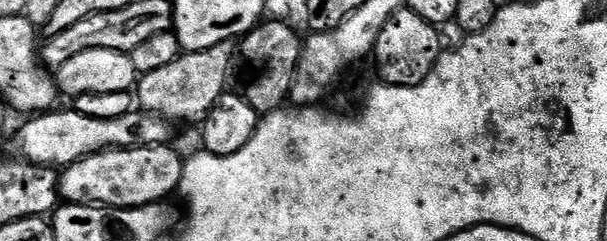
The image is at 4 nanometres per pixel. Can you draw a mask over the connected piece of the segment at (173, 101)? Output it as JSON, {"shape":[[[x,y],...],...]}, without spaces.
{"shape":[[[226,40],[209,50],[184,52],[177,62],[169,62],[161,70],[139,76],[137,80],[137,104],[144,112],[153,112],[157,116],[170,118],[172,121],[188,120],[197,125],[215,109],[215,105],[228,91],[227,83],[231,80],[231,67],[237,60],[235,40]]]}

